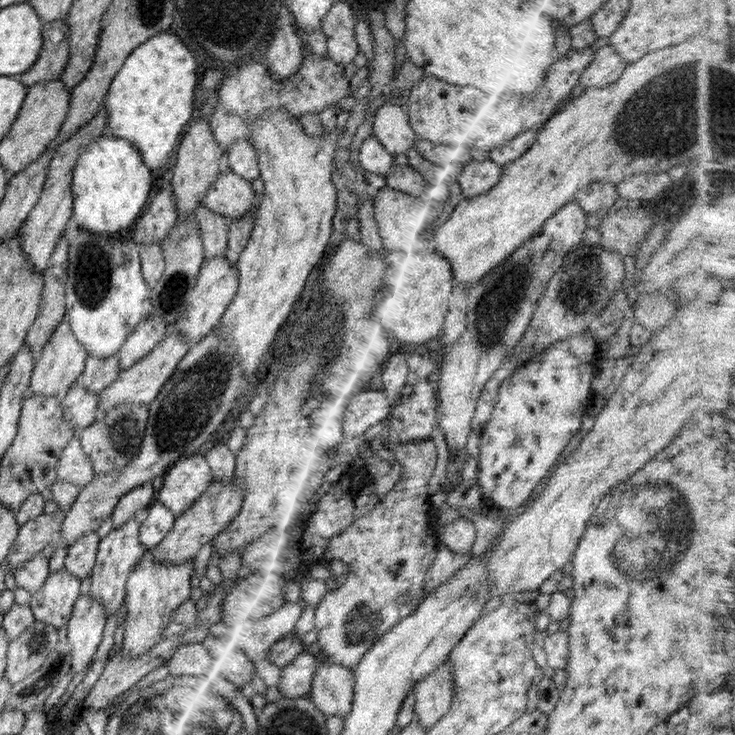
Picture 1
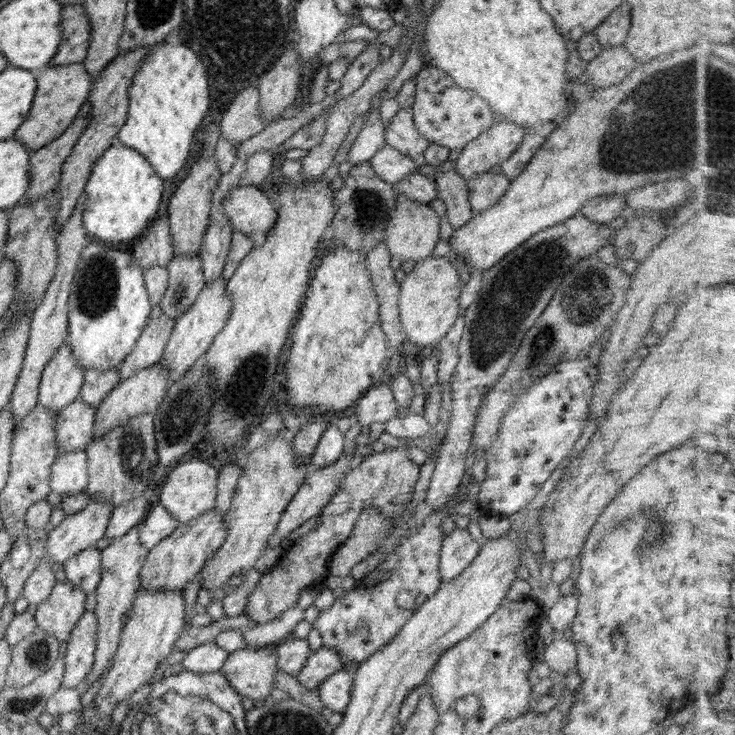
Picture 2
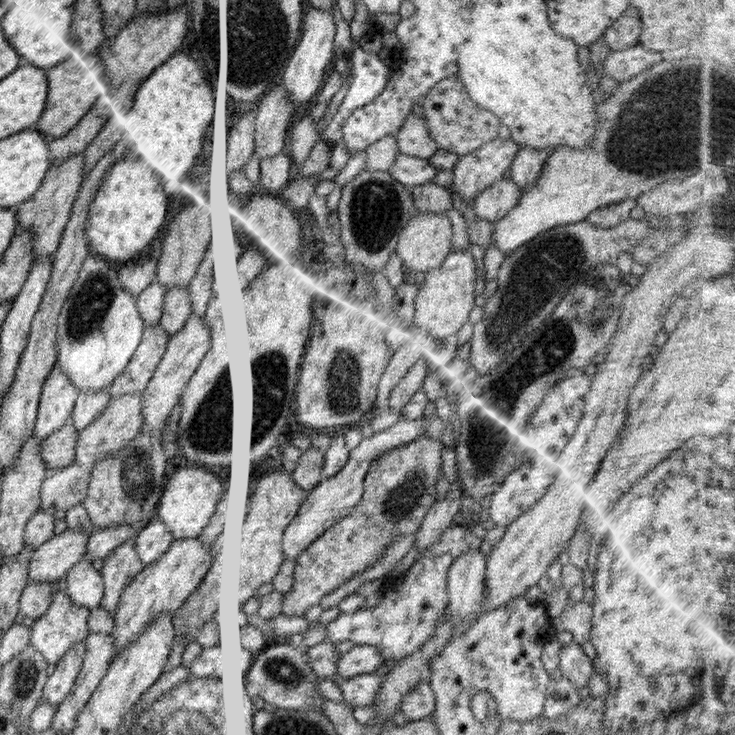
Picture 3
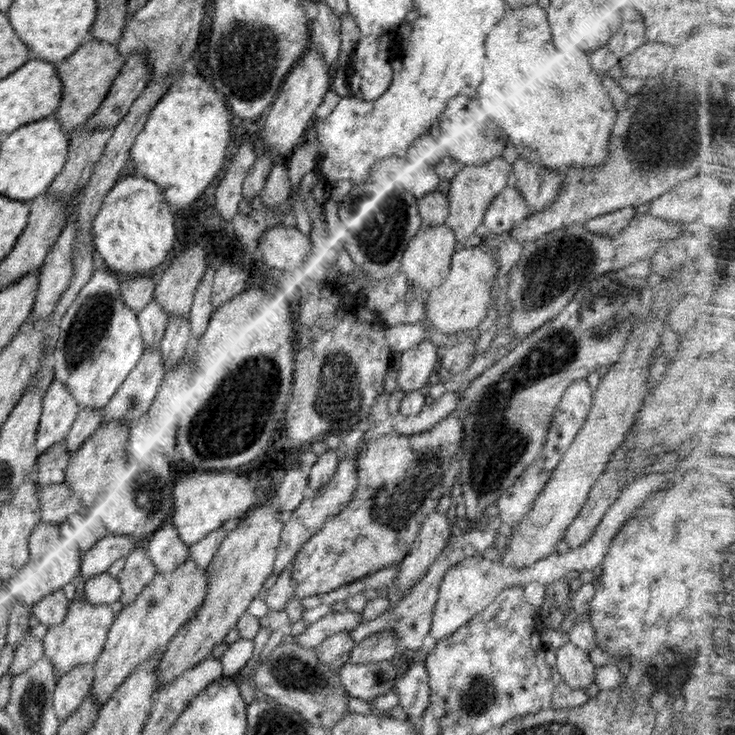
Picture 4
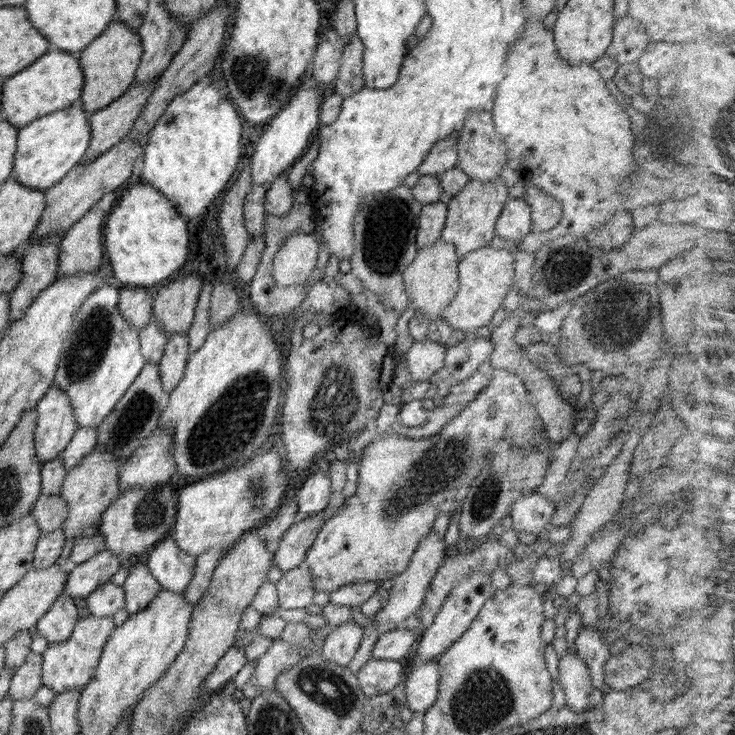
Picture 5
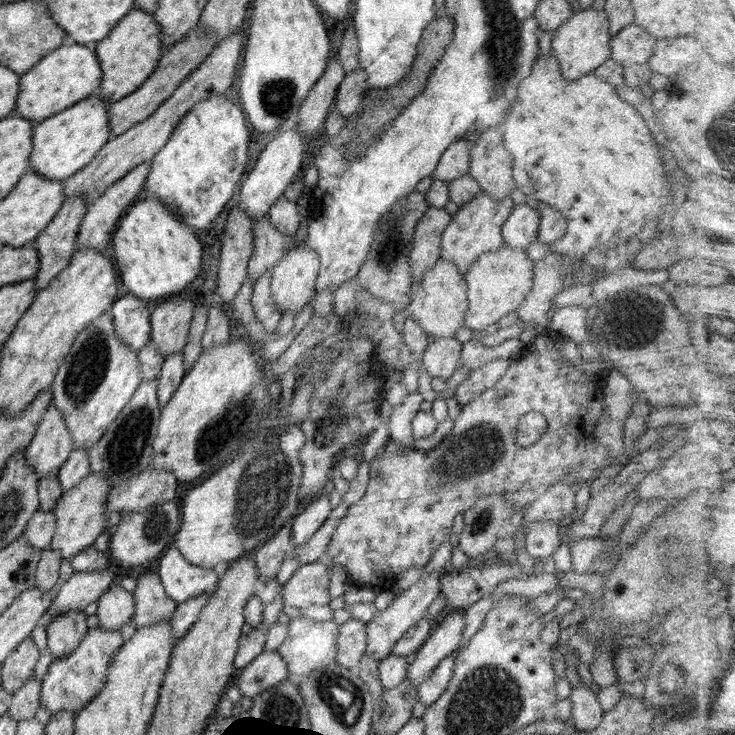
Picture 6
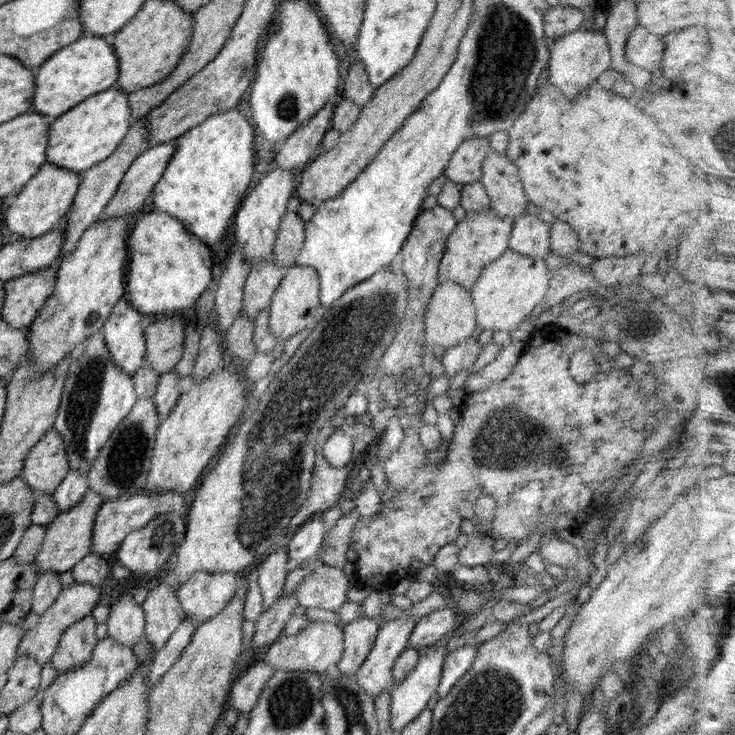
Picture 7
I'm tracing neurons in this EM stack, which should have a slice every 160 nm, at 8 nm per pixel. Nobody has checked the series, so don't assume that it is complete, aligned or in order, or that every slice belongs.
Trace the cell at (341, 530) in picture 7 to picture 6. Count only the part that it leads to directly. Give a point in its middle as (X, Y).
(316, 550)

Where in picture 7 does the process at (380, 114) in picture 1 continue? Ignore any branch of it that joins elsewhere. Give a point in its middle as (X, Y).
(465, 167)

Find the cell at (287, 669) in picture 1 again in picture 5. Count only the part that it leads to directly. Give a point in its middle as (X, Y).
(395, 644)

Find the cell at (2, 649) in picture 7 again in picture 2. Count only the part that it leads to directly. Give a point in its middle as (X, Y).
(81, 531)

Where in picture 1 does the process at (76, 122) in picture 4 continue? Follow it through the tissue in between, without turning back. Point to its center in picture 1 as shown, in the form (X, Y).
(43, 111)

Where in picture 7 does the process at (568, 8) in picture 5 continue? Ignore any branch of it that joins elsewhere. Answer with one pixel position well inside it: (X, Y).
(576, 60)

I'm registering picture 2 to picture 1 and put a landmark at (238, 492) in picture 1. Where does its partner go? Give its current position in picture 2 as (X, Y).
(240, 489)

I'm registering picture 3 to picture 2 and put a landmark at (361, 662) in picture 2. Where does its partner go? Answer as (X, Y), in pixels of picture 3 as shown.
(372, 665)

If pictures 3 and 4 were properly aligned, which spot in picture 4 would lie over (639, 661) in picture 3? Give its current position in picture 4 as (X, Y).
(633, 655)

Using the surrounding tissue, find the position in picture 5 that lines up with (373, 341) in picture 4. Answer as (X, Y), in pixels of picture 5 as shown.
(370, 344)

